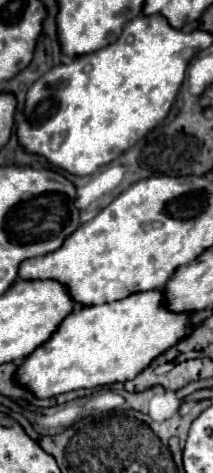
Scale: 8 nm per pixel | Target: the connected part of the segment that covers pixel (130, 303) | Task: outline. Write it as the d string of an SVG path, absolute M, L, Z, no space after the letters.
M162 289L144 291L144 293L132 293L126 299L104 303L104 305L92 305L92 307L80 307L74 313L70 313L56 333L40 345L18 369L18 381L26 385L30 391L36 393L40 399L48 399L52 395L68 393L74 389L90 389L98 385L110 385L118 381L130 381L138 373L142 373L158 355L172 349L182 339L190 337L194 331L194 313L182 311L174 313L166 305L166 297Z

